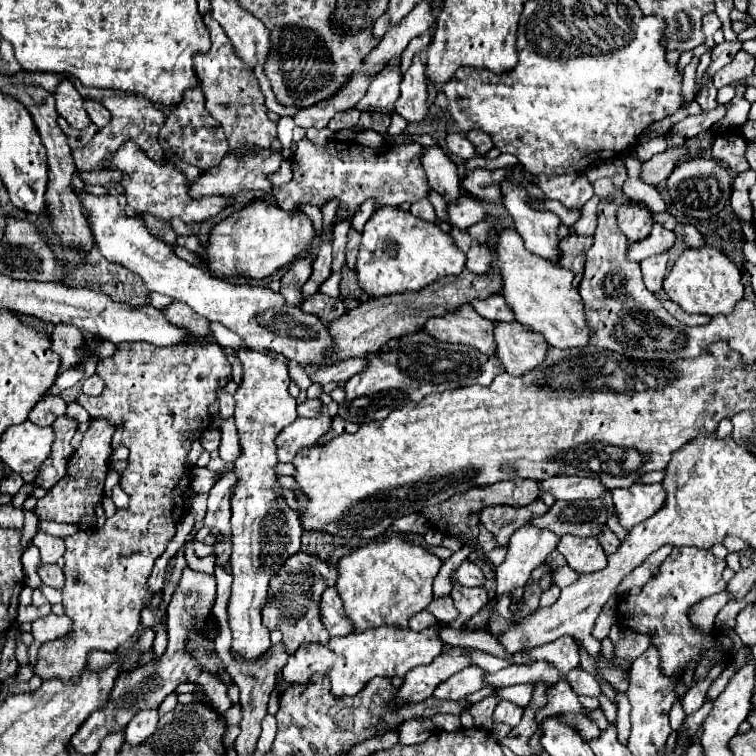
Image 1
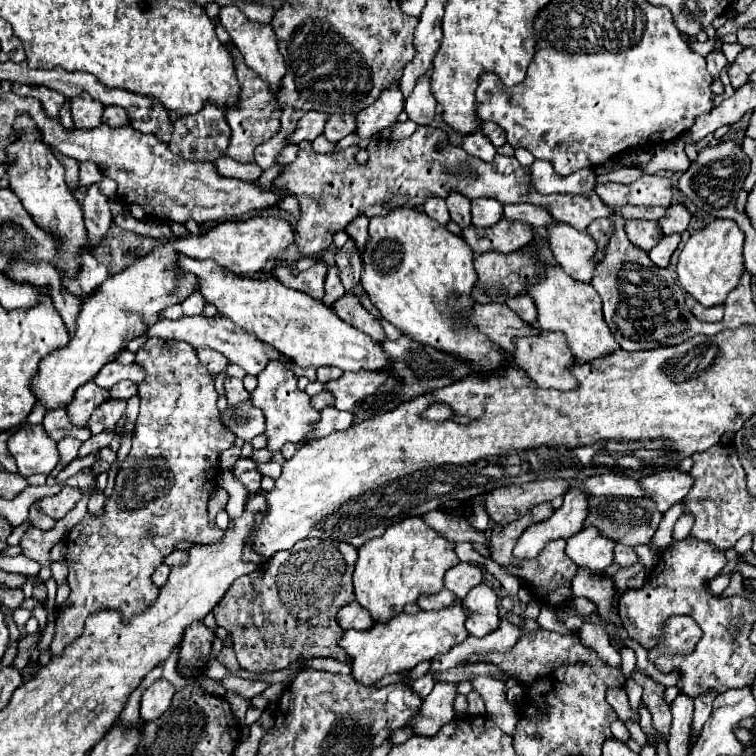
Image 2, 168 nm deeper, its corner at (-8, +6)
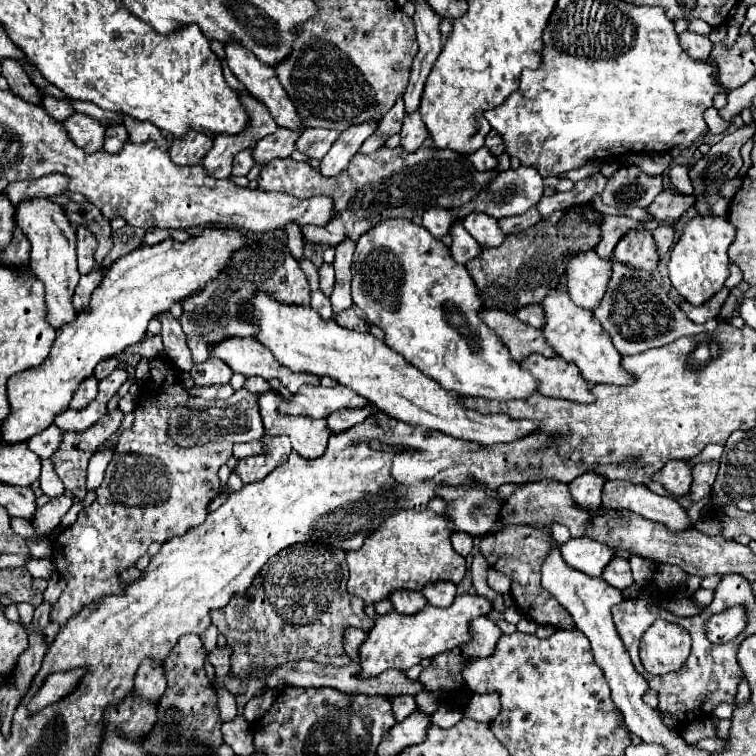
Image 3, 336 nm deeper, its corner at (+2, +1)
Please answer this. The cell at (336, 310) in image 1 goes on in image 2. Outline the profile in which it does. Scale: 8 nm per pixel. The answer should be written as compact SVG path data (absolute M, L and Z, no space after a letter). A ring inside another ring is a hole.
M346 292L342 298L338 298L334 304L332 304L332 310L348 324L352 324L354 328L358 328L360 332L368 334L372 340L376 342L384 342L386 340L386 334L382 330L382 324L378 318L374 318L362 304L360 300Z

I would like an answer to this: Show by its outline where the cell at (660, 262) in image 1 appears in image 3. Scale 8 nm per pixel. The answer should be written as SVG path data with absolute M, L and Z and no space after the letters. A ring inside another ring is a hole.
M660 225L652 231L652 237L658 245L658 253L660 253L660 259L670 251L670 247L674 245L674 229L670 225Z

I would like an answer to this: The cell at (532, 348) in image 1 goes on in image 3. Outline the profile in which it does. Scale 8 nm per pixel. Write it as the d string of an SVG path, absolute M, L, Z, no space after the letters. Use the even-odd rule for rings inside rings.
M528 355L522 369L530 371L540 381L540 393L546 397L560 397L576 403L592 403L596 397L590 393L590 383L580 377L576 365L562 357L548 359L544 355Z

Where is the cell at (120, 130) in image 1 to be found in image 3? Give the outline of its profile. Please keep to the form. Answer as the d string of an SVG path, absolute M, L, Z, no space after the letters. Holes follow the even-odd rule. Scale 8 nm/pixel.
M130 117L124 119L124 127L128 129L130 141L132 143L146 143L146 141L154 141L158 147L164 145L164 135L160 129L156 129L156 125L148 123L148 121L132 121Z

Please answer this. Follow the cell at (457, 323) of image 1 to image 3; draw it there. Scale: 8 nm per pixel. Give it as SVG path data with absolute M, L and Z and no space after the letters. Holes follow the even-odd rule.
M484 309L482 321L496 331L502 343L510 349L510 355L520 363L530 353L540 353L544 357L556 357L556 351L546 343L540 329L534 329L522 323L518 317L500 311L500 309Z

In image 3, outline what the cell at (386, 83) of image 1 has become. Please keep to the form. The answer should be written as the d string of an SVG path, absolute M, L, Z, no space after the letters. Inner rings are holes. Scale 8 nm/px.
M368 121L368 125L352 125L352 129L346 129L340 133L340 137L334 141L330 151L320 161L320 173L324 177L334 177L340 171L344 171L350 163L350 159L358 153L360 145L376 131L376 123Z

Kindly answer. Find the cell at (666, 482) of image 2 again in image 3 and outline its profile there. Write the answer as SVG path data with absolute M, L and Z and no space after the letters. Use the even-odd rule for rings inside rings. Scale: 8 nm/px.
M668 461L658 473L654 473L654 481L662 483L674 497L686 495L692 485L692 461Z

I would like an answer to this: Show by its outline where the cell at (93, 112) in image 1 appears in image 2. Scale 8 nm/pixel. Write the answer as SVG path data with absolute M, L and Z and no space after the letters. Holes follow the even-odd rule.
M106 106L102 112L102 124L112 126L112 128L120 128L128 124L128 116L120 106Z

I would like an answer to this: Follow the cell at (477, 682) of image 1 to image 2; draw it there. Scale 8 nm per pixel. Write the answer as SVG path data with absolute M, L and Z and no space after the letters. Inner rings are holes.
M438 682L434 690L424 698L424 704L414 720L410 720L410 728L414 734L434 736L444 724L454 718L454 698L456 698L456 682Z

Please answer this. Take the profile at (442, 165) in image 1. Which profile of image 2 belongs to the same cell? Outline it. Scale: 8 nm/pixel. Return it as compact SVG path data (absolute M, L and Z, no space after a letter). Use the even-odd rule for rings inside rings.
M456 190L448 194L446 198L446 204L448 204L448 210L450 210L450 216L452 220L464 228L464 226L470 226L470 200L466 196L460 196Z

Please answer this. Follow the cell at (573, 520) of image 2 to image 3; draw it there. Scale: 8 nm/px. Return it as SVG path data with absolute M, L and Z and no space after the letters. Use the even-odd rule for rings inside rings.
M584 473L580 477L576 477L576 481L572 481L570 493L572 499L586 509L596 509L602 503L602 487L604 487L606 479L600 477L598 473Z

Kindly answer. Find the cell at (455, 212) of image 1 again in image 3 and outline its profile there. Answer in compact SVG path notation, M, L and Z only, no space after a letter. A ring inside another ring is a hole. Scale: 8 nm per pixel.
M484 213L468 215L462 225L478 241L480 247L498 247L506 237L498 227L498 221Z

